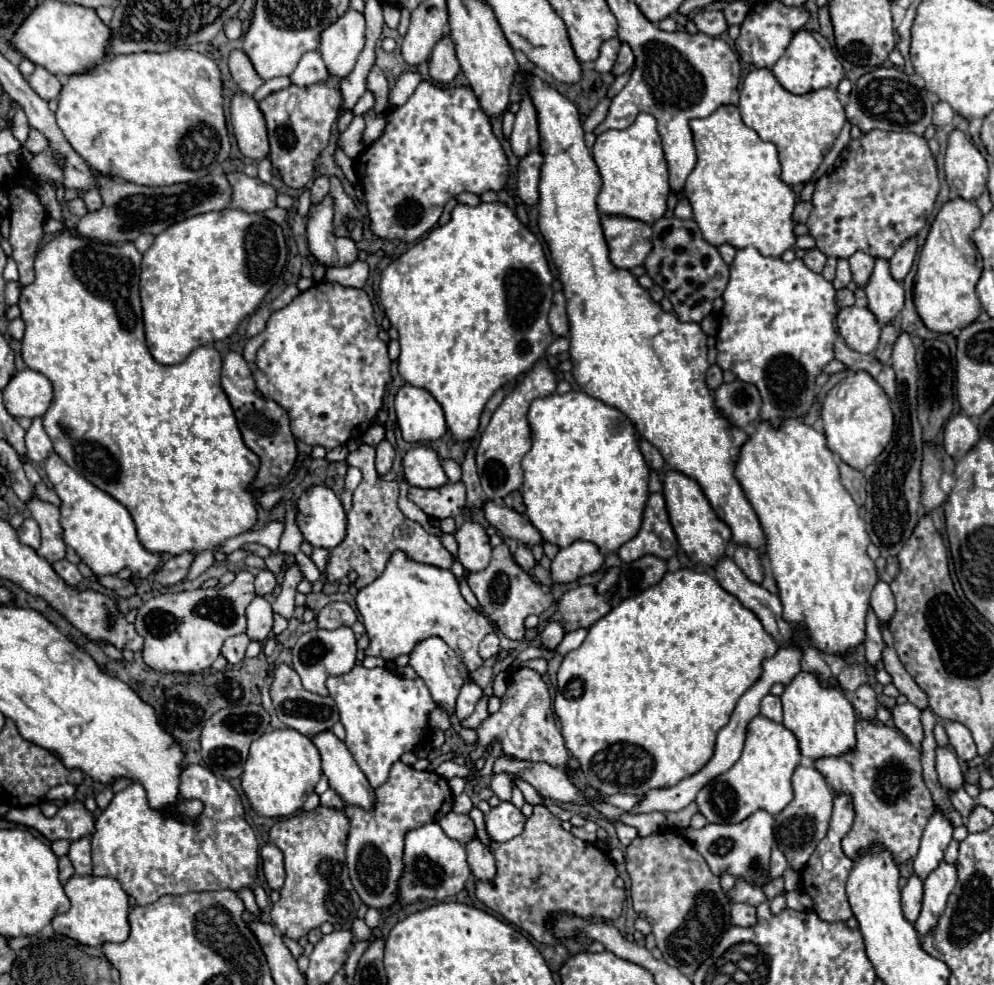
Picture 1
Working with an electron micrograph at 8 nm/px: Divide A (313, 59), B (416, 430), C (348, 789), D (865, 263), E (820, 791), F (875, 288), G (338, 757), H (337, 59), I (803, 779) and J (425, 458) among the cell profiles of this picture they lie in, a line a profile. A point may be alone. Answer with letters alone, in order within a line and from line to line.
A
B
C G
D
E I
F
H
J

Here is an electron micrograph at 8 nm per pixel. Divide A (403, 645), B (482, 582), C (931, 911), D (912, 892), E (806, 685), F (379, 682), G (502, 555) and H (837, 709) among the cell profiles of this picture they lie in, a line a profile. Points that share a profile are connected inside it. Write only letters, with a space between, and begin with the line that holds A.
A
B G
C
D
E H
F

